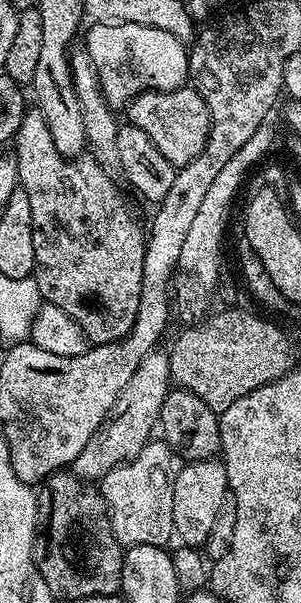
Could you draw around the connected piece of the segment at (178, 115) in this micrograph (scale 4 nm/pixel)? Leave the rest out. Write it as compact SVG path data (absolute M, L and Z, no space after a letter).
M187 84L177 90L146 90L125 107L125 114L126 121L141 128L141 132L145 132L145 136L157 144L157 152L161 152L161 156L165 156L165 160L172 162L176 168L201 156L211 128L211 117L205 100Z

